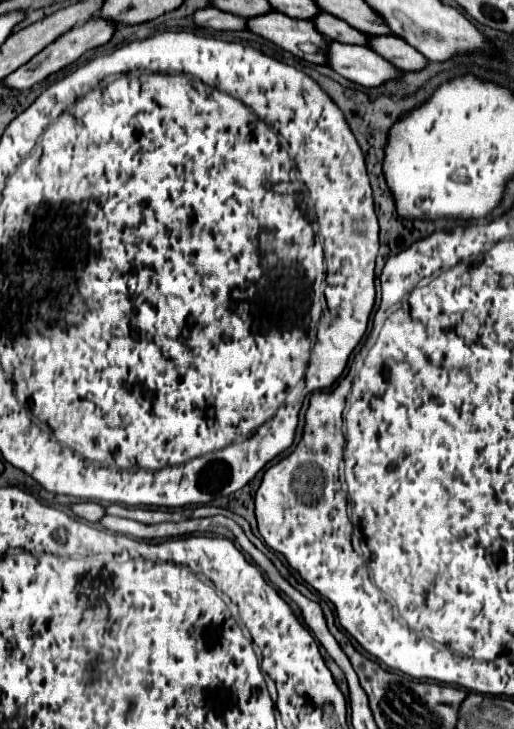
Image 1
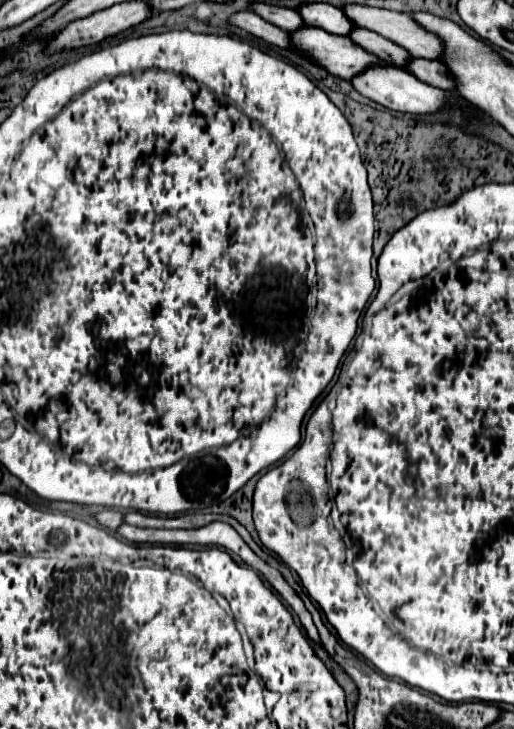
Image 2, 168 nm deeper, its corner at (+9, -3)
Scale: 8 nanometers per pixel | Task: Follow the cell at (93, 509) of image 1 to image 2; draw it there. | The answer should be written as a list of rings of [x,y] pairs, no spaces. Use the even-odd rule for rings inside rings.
[[[106,509],[106,511],[98,513],[98,523],[110,531],[116,531],[124,523],[124,513],[116,511],[116,509]]]

